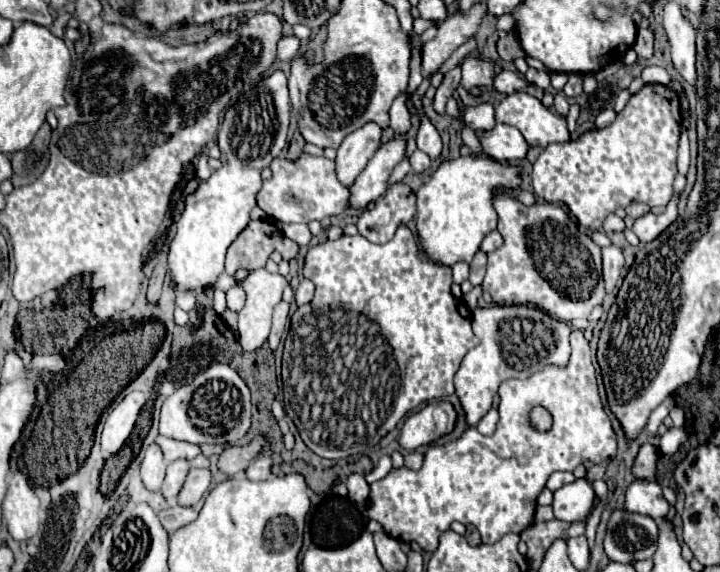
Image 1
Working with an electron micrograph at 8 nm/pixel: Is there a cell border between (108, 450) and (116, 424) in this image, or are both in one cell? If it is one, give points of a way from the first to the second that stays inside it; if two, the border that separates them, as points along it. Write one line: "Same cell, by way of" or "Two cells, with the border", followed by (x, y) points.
Same cell, by way of (114, 437)

